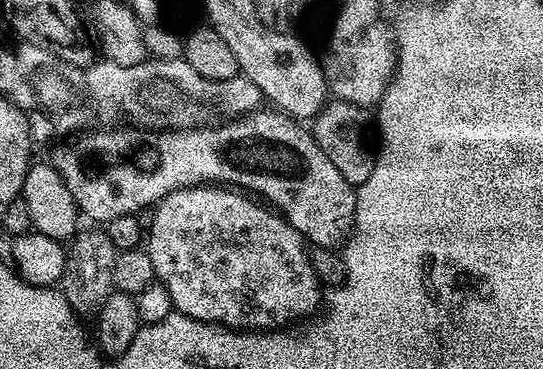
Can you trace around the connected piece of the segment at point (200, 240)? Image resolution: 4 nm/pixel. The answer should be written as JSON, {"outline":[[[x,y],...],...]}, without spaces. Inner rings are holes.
{"outline":[[[201,184],[170,192],[161,202],[156,203],[151,211],[151,214],[153,213],[152,223],[147,223],[146,226],[146,249],[150,256],[150,264],[154,264],[156,282],[164,286],[166,292],[170,294],[175,313],[185,314],[199,322],[226,326],[237,332],[263,332],[265,330],[279,330],[289,324],[311,319],[321,309],[322,287],[312,267],[312,261],[308,255],[309,247],[306,245],[304,237],[285,218],[281,218],[279,213],[273,212],[267,205],[261,204],[259,201],[256,203],[251,202],[251,200],[256,201],[247,193],[237,192],[232,188],[221,188],[216,184]]]}

